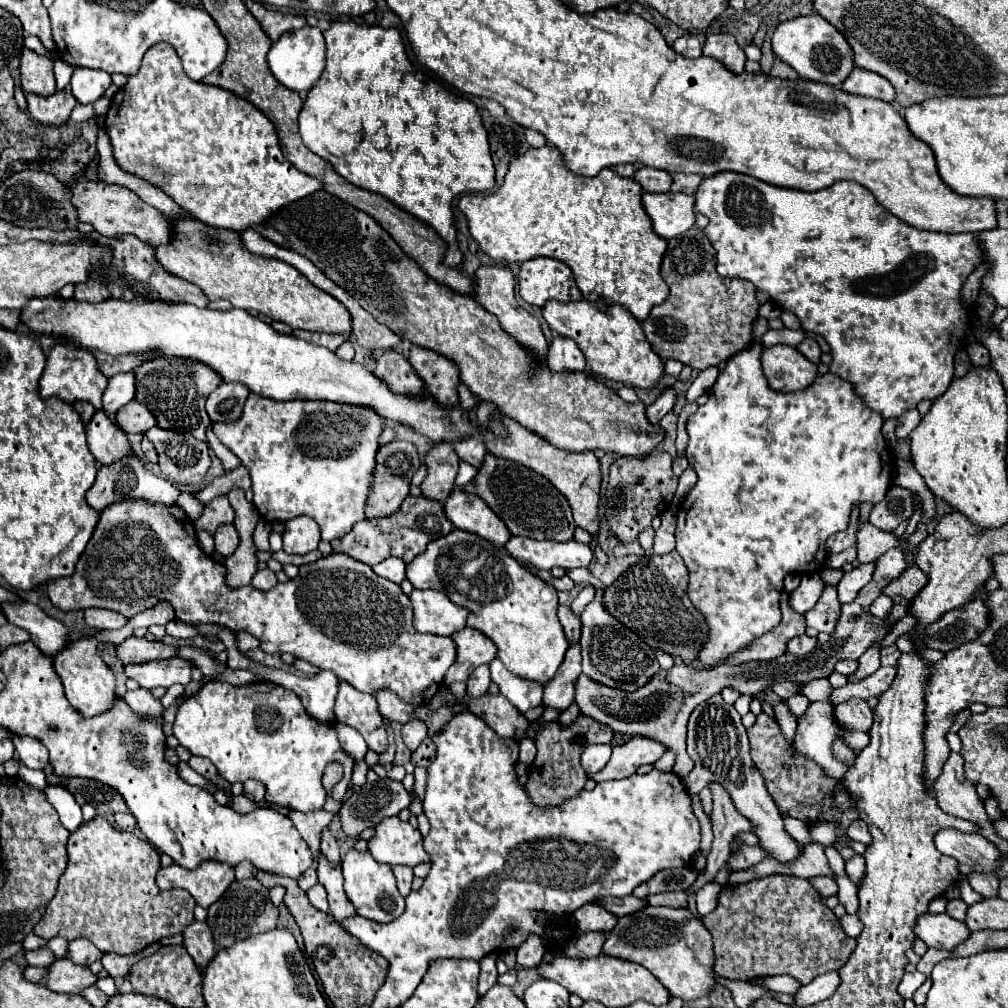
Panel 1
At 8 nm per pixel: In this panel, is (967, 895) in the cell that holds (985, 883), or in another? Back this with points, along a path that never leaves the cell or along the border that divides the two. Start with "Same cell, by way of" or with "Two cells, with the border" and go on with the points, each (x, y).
Two cells, with the border (967, 876), (969, 878), (969, 883), (971, 887), (976, 892), (981, 894), (985, 899)

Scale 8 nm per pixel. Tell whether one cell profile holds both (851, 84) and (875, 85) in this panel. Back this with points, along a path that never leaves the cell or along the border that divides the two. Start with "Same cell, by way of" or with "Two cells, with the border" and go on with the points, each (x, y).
Same cell, by way of (861, 89)

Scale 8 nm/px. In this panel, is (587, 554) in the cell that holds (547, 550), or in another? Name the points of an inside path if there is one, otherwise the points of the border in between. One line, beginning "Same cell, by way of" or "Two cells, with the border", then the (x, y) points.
Same cell, by way of (567, 552)

